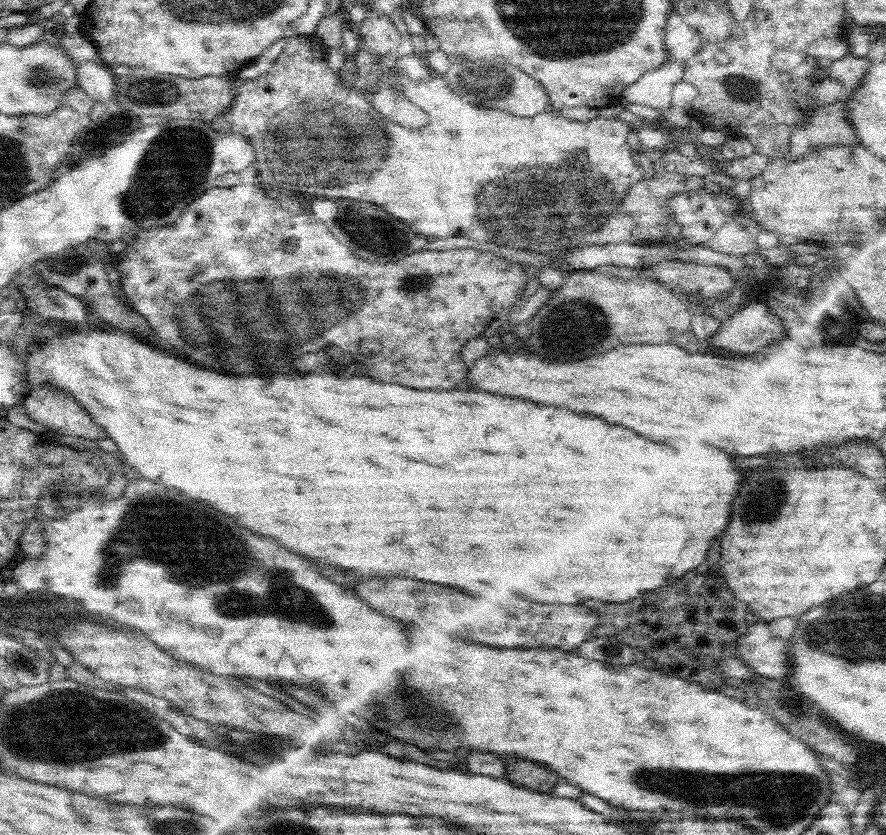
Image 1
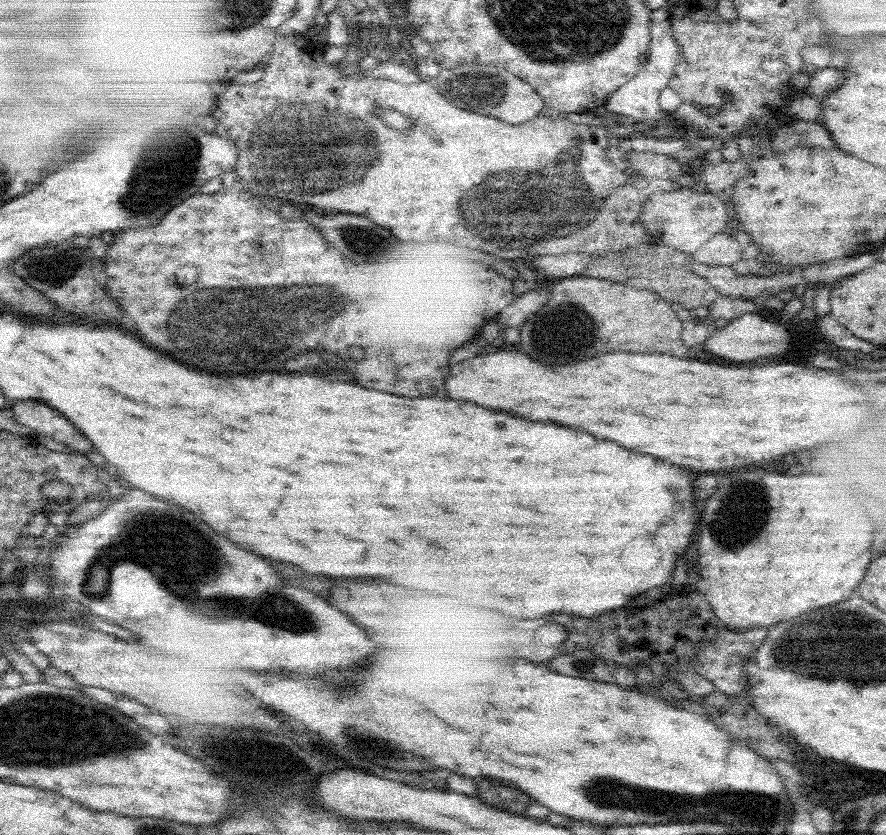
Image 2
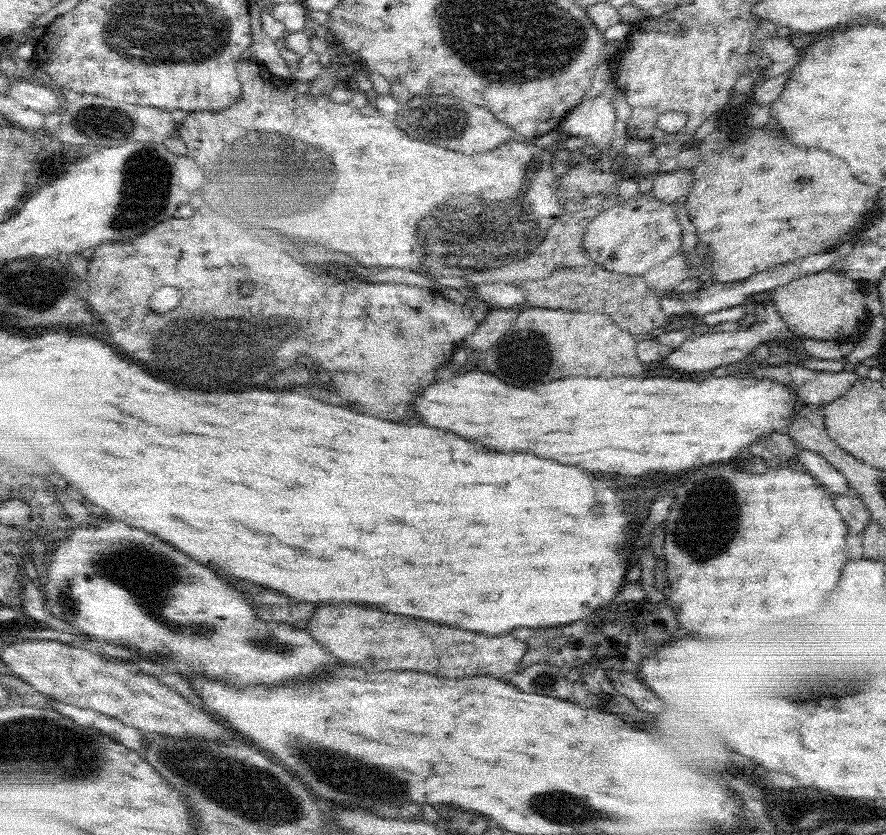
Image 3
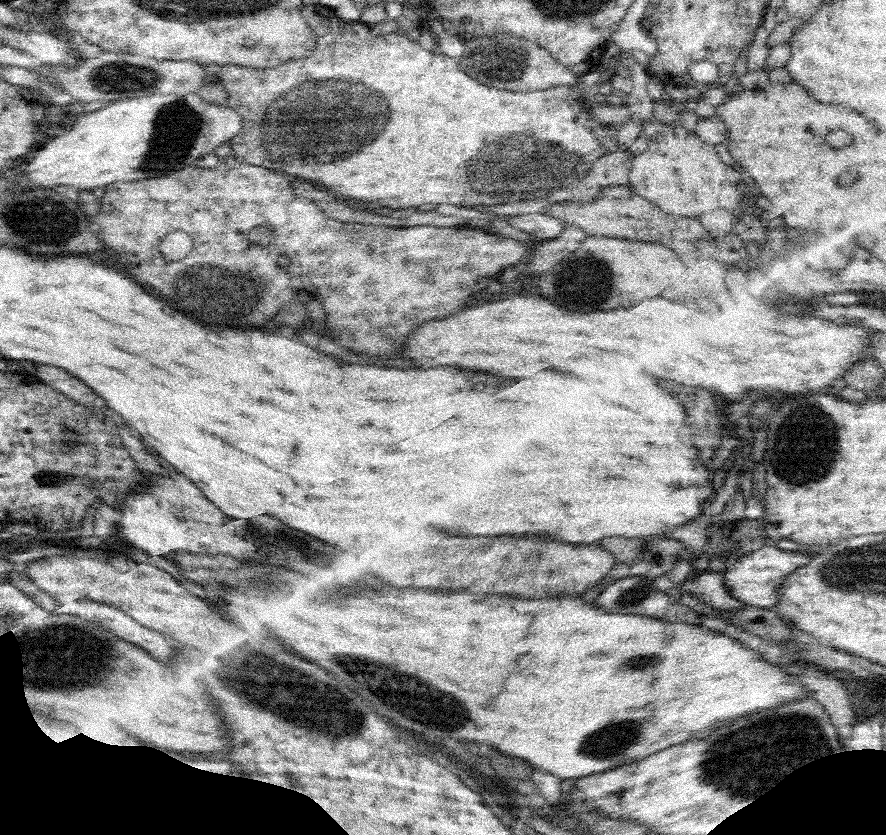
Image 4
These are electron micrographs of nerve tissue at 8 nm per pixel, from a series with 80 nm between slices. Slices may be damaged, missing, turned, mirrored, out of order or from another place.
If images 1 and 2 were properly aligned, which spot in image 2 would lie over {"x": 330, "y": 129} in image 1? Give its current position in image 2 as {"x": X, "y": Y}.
{"x": 319, "y": 137}

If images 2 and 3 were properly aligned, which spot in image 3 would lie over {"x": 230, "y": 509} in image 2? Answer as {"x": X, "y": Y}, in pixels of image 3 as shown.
{"x": 212, "y": 533}

